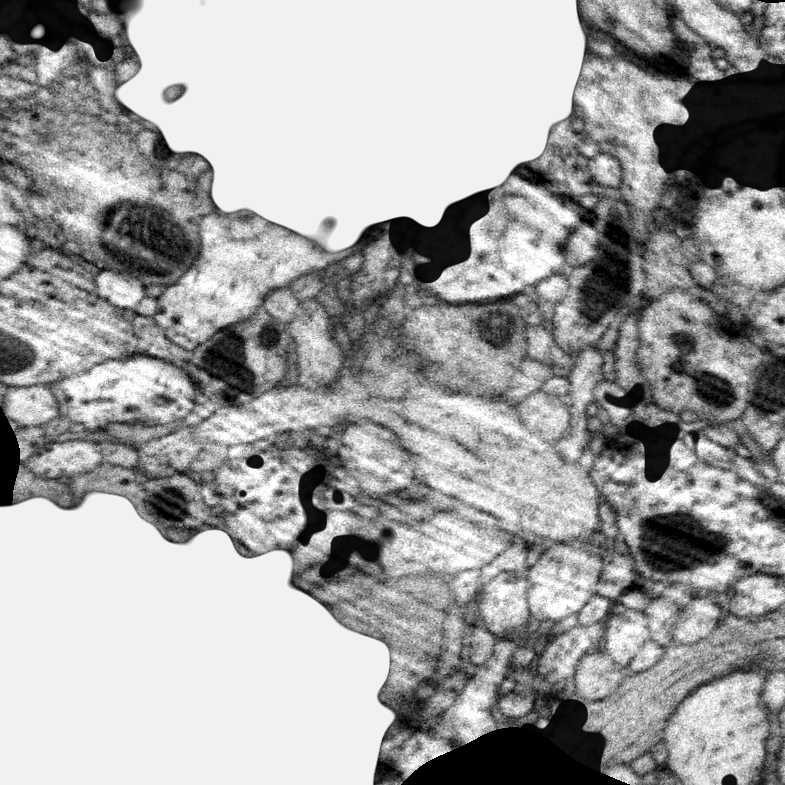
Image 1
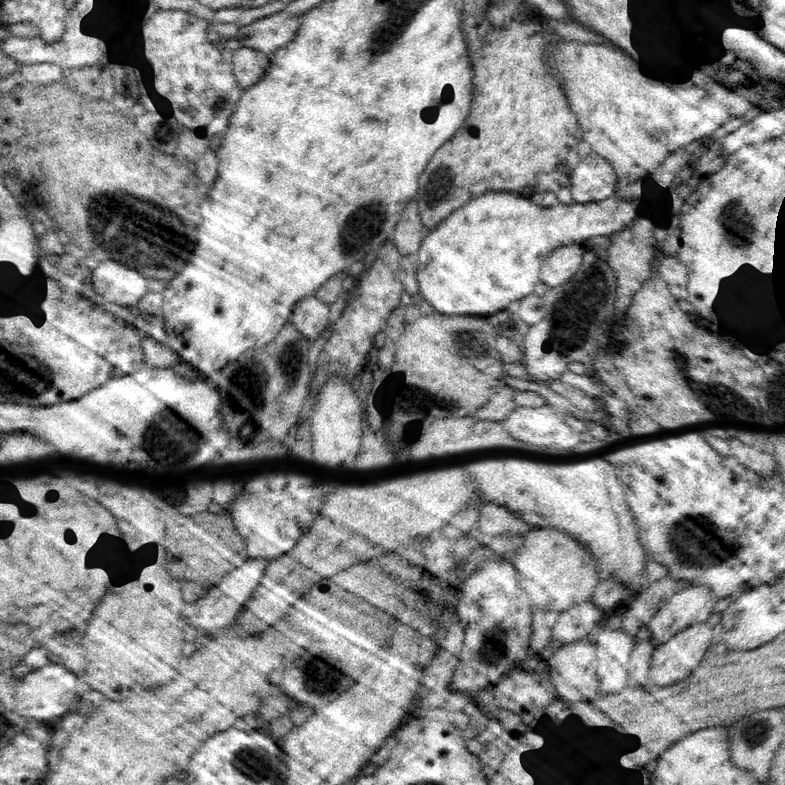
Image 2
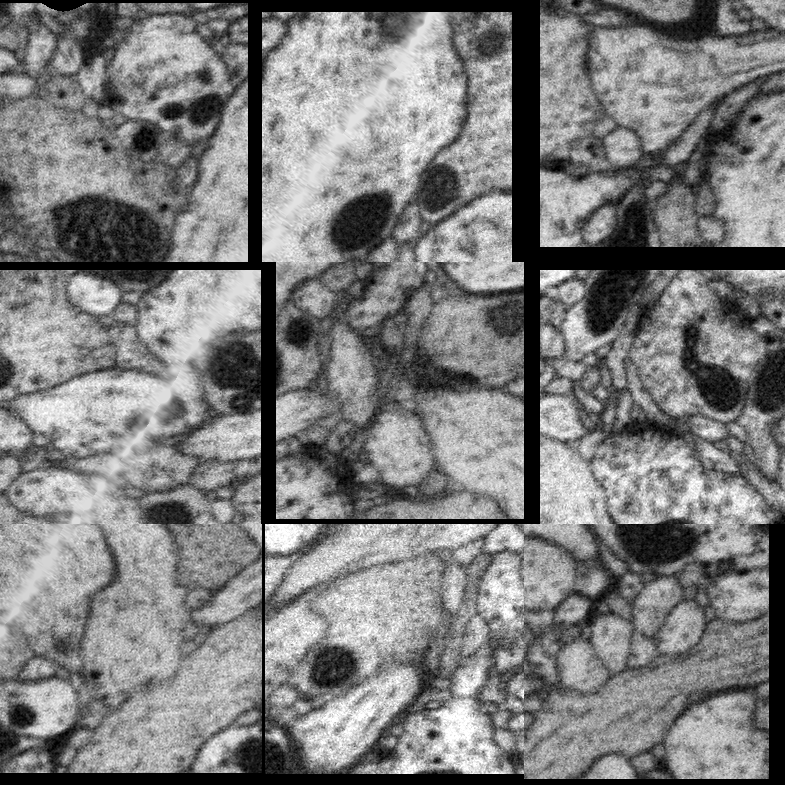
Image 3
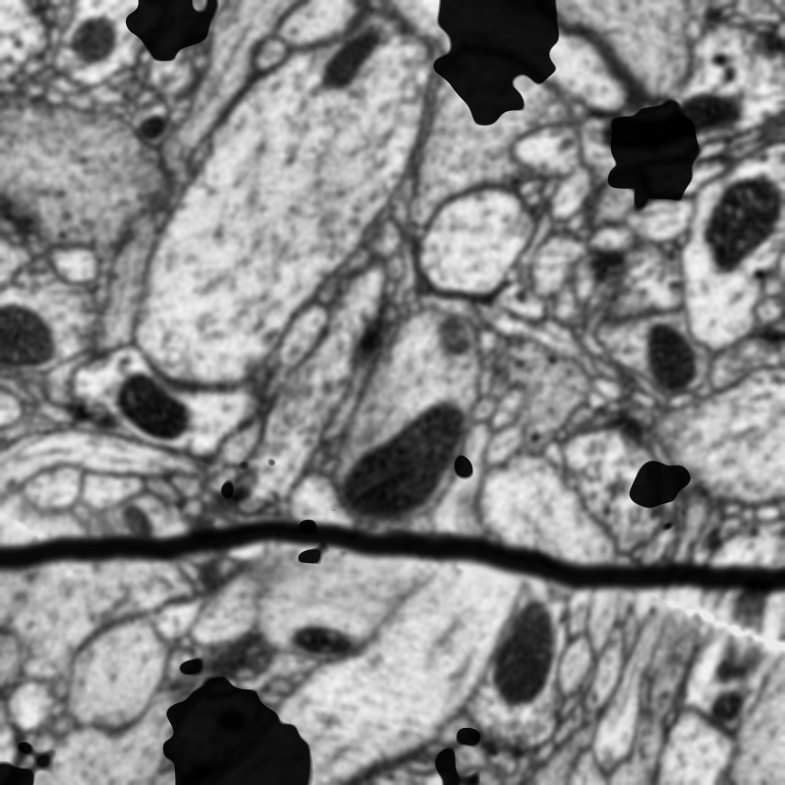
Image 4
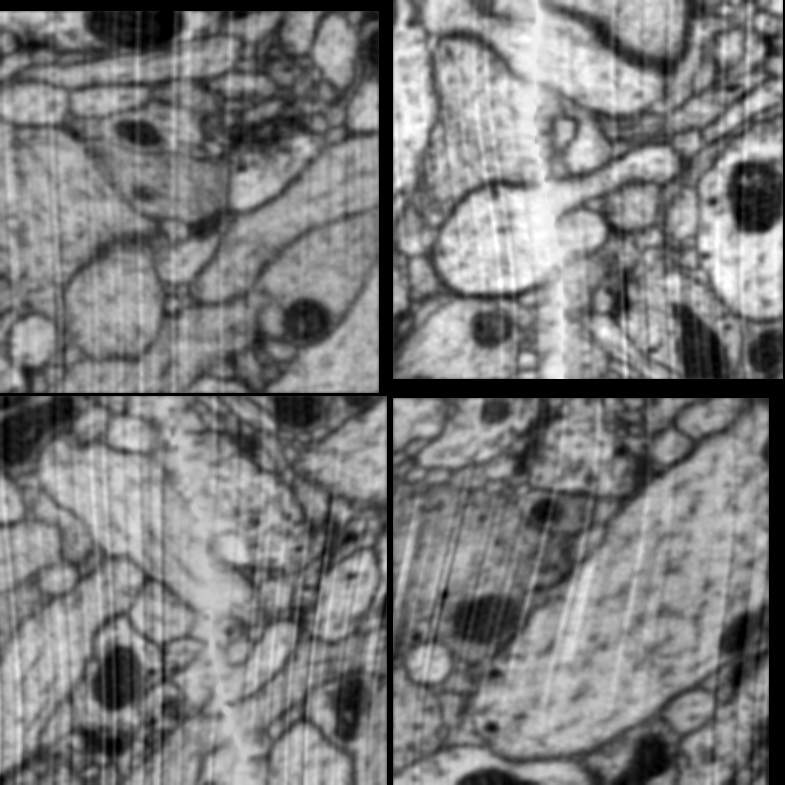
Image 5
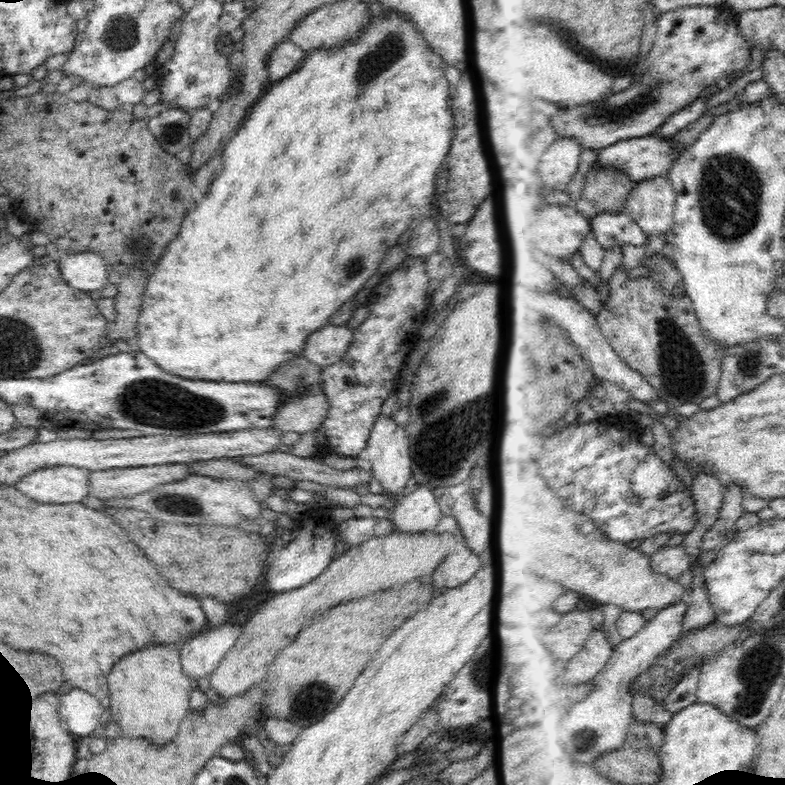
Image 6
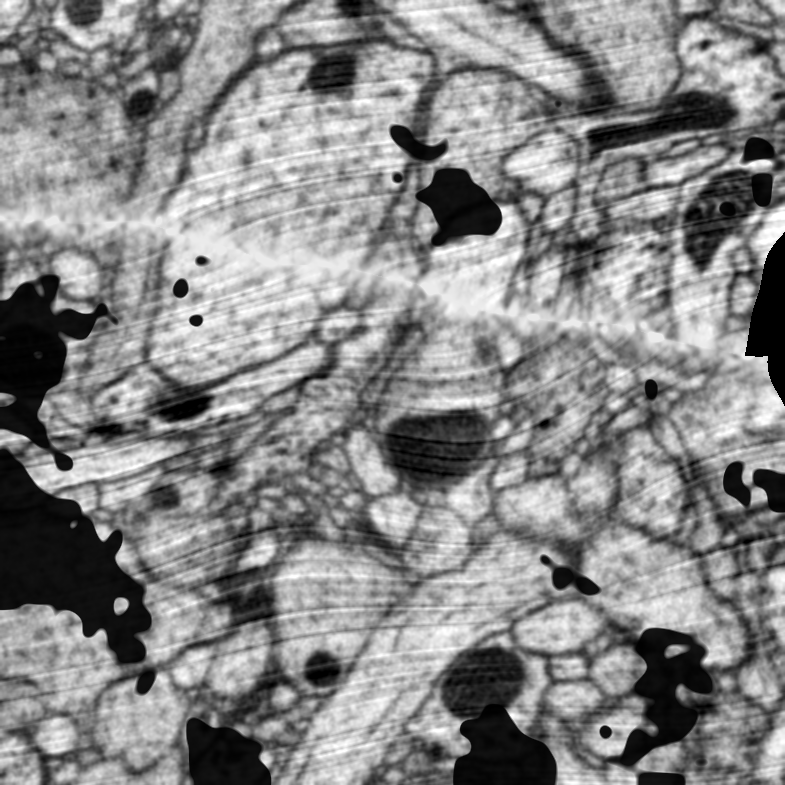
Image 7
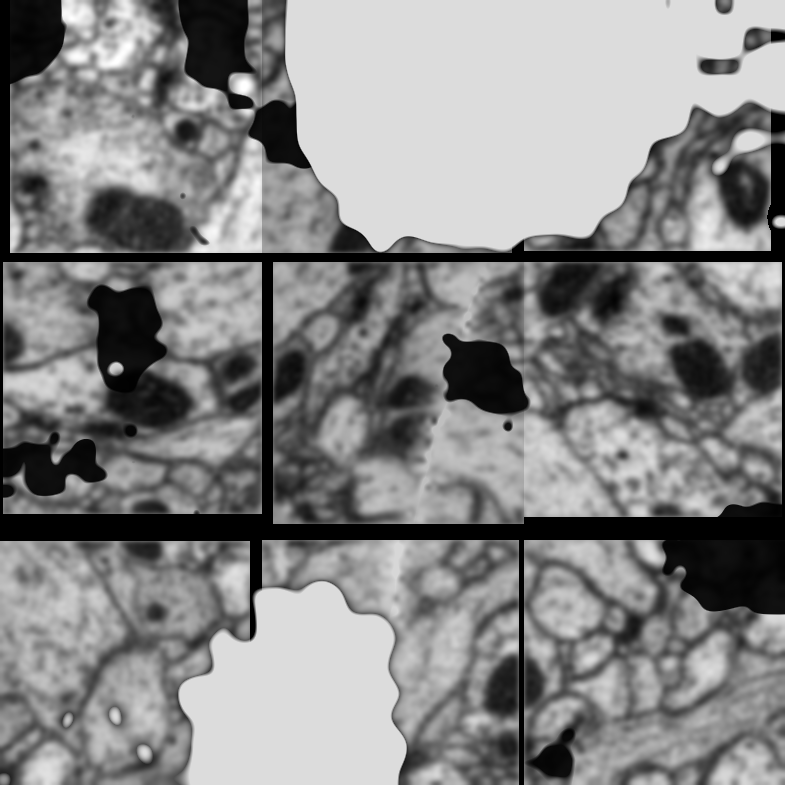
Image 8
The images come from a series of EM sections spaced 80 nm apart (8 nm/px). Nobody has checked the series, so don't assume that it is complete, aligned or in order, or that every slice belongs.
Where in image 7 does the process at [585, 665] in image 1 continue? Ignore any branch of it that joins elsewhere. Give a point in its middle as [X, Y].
[612, 672]

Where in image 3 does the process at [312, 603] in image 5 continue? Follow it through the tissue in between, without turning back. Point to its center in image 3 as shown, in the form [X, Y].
[742, 597]

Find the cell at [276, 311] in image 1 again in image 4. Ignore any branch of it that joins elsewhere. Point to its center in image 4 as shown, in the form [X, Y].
[306, 331]

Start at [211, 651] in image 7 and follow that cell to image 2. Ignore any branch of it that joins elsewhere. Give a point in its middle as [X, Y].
[221, 606]

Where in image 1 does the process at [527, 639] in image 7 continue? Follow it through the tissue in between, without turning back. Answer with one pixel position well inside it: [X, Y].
[563, 581]

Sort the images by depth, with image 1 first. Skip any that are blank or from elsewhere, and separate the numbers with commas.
1, 3, 2, 8, 5, 6, 4, 7

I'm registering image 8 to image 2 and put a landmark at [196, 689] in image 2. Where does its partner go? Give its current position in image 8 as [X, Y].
[180, 751]

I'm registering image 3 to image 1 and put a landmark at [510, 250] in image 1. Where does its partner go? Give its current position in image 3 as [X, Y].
[503, 261]

